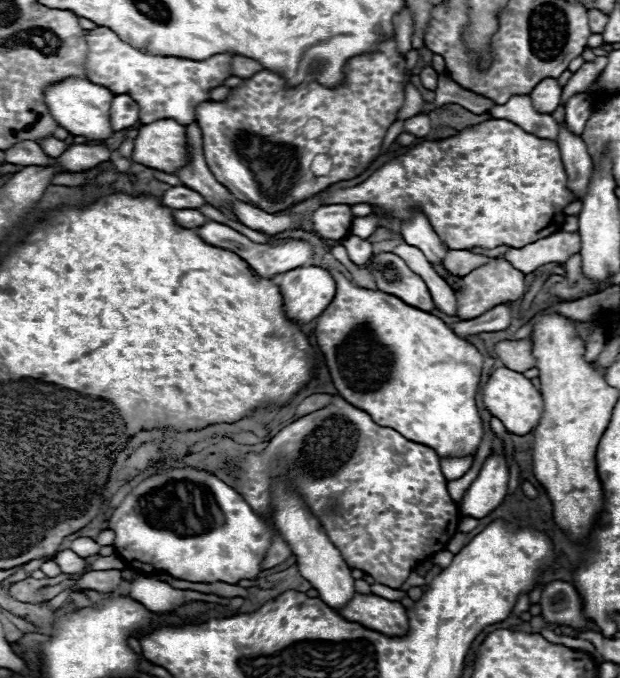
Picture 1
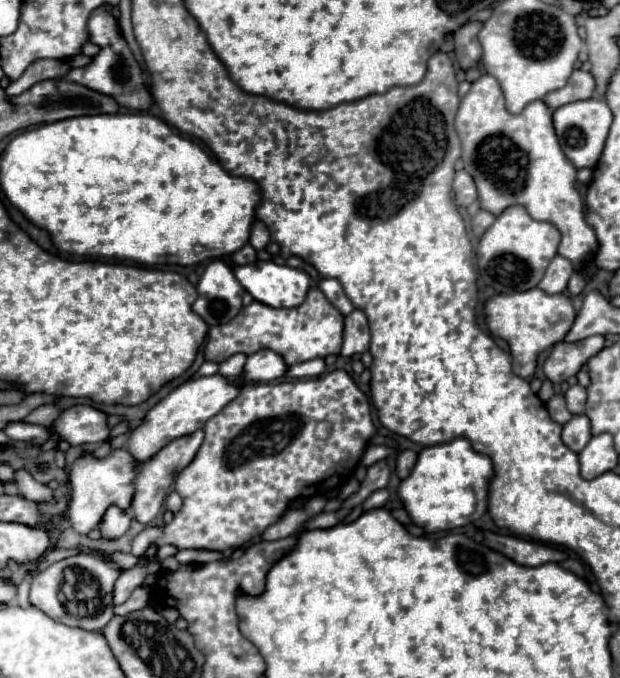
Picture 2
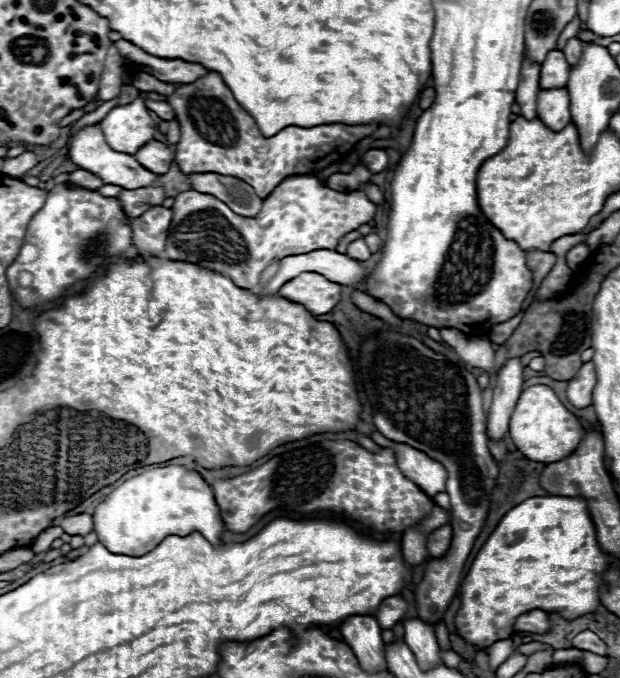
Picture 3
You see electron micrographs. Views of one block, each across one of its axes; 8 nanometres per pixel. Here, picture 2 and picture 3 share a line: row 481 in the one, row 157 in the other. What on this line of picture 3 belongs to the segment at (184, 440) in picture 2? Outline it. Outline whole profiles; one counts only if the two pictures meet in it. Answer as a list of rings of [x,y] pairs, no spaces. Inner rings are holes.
[[[150,140],[134,156],[154,174],[166,174],[170,170],[170,164],[174,162],[174,150],[158,140]]]

